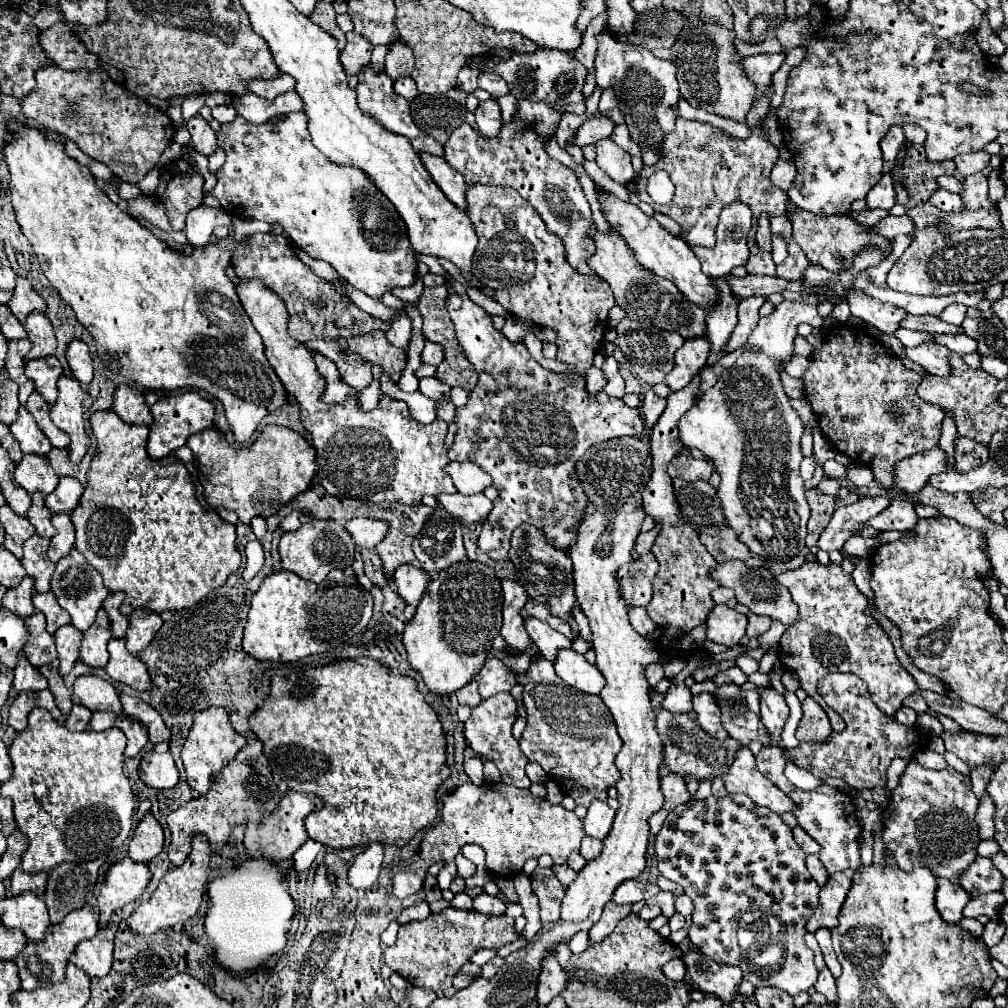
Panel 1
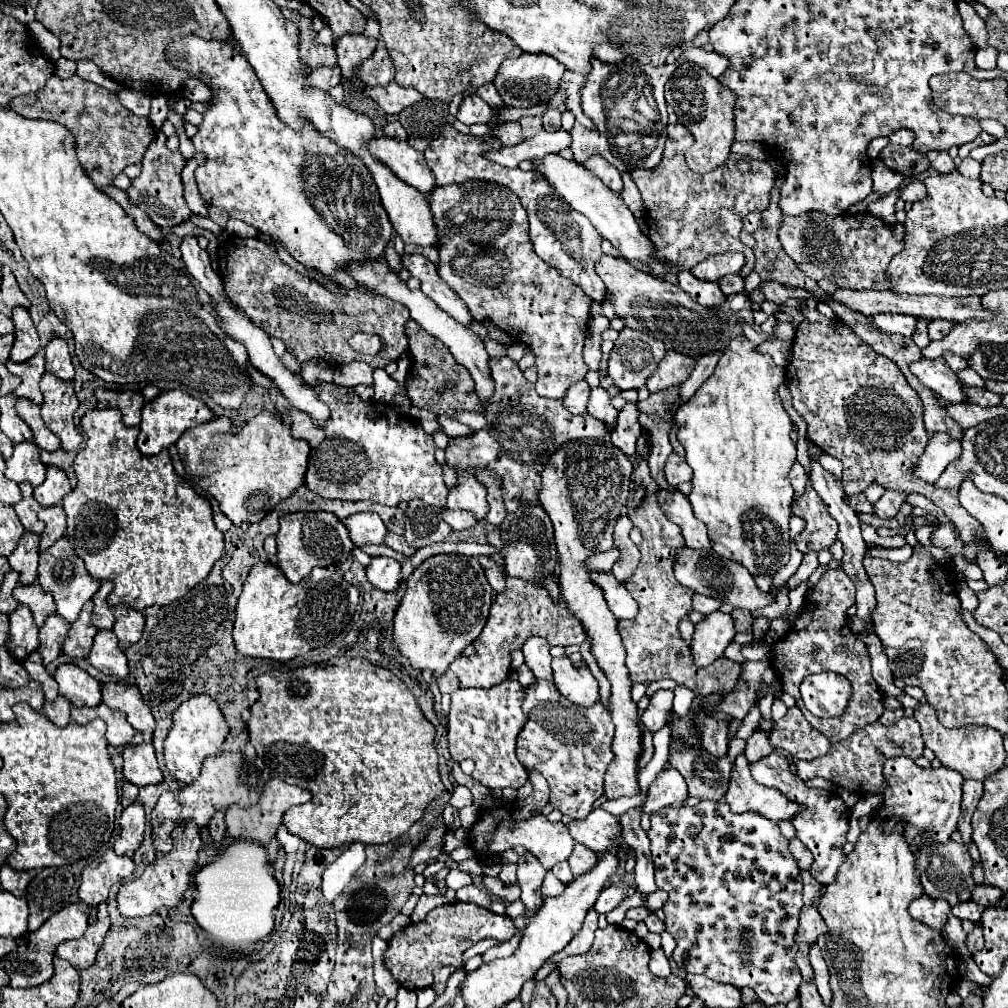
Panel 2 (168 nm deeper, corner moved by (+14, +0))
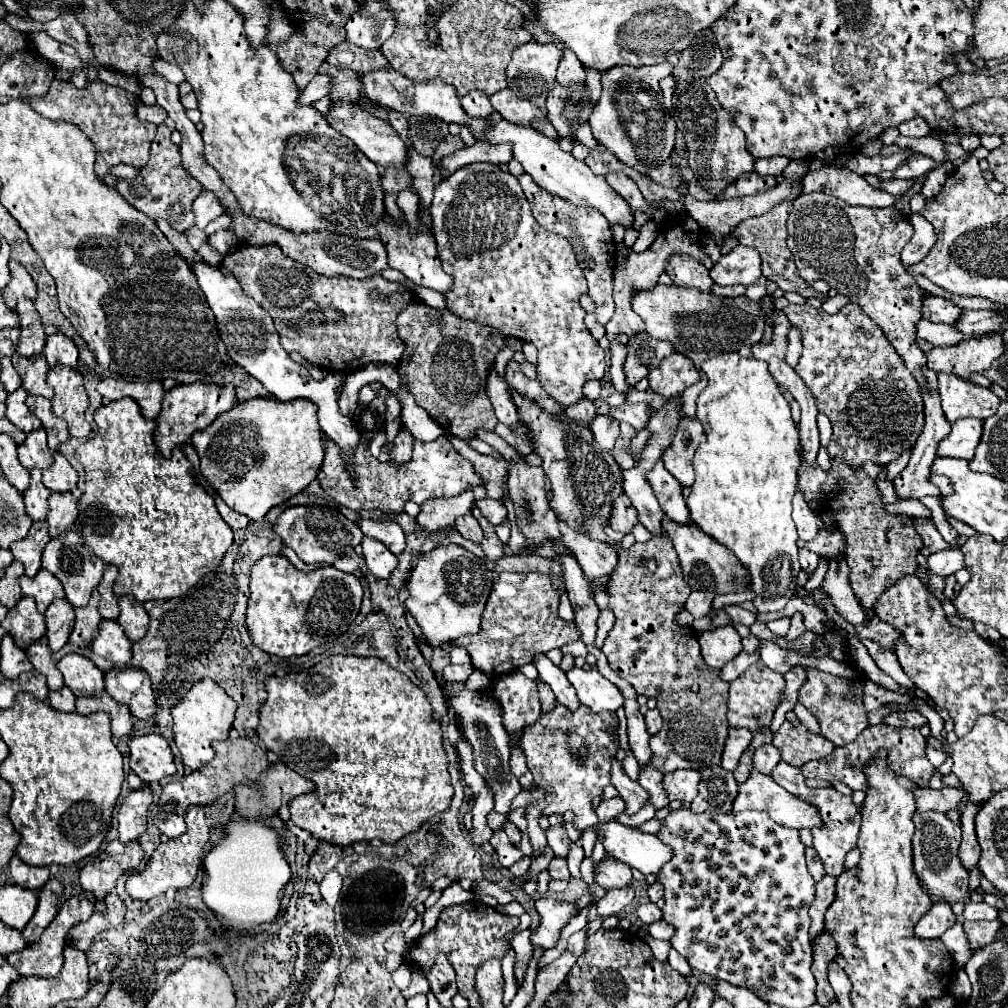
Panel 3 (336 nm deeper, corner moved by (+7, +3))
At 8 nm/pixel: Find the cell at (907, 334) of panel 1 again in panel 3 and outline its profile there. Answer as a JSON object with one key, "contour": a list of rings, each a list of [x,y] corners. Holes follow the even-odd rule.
{"contour":[[[1000,333],[984,335],[982,339],[968,339],[954,347],[934,347],[926,353],[928,367],[932,371],[950,371],[968,379],[972,373],[984,373],[994,359],[1004,351],[1004,339]]]}

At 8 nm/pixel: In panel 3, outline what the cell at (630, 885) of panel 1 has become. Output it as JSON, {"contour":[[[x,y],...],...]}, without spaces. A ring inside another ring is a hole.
{"contour":[[[632,887],[610,889],[610,891],[606,893],[606,897],[596,905],[598,915],[602,915],[602,917],[618,915],[618,913],[620,913],[632,899],[634,899],[634,889],[632,889]]]}

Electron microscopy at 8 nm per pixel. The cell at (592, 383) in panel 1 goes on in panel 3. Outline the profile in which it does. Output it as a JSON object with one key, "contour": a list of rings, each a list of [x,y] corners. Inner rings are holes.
{"contour":[[[580,399],[580,401],[574,403],[572,407],[568,407],[564,413],[566,413],[570,419],[574,419],[574,421],[590,423],[590,421],[596,417],[596,407],[594,407],[594,403],[590,403],[590,401],[586,401],[586,399]]]}

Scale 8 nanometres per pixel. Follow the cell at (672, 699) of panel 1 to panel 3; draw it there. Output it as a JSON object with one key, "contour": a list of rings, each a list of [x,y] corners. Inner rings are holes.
{"contour":[[[650,709],[650,711],[644,715],[644,719],[646,719],[646,729],[648,729],[648,733],[650,733],[650,735],[656,735],[656,733],[660,731],[660,727],[662,727],[662,717],[660,717],[658,709]]]}

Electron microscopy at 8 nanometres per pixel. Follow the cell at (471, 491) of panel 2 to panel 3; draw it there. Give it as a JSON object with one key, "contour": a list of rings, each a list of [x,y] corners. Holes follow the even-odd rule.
{"contour":[[[482,499],[482,501],[476,501],[478,509],[482,511],[482,515],[492,523],[492,525],[500,525],[506,521],[506,507],[502,501],[496,501],[496,499]]]}

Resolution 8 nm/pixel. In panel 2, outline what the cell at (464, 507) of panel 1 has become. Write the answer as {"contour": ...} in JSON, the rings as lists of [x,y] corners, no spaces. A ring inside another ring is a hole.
{"contour":[[[443,508],[441,516],[453,530],[467,530],[467,528],[473,528],[477,524],[477,518],[473,518],[473,514],[469,514],[467,510]]]}

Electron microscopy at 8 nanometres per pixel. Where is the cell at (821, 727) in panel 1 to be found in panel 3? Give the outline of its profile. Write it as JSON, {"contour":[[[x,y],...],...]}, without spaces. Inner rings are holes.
{"contour":[[[784,721],[784,725],[774,733],[774,747],[780,751],[782,761],[802,767],[812,759],[824,759],[834,749],[834,743],[822,735],[812,735],[802,723]]]}

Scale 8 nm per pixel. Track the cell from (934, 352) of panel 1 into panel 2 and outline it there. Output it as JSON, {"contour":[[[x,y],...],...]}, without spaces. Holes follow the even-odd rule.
{"contour":[[[921,358],[913,362],[909,370],[913,370],[913,374],[923,382],[923,386],[929,386],[929,390],[943,396],[949,404],[965,402],[965,394],[959,386],[959,380],[943,358],[935,358],[935,360]]]}

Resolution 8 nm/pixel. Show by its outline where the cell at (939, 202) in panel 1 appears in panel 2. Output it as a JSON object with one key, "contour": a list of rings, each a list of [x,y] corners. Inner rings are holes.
{"contour":[[[913,180],[903,192],[901,192],[901,198],[905,202],[917,202],[921,198],[925,198],[925,184],[919,182],[919,180]]]}

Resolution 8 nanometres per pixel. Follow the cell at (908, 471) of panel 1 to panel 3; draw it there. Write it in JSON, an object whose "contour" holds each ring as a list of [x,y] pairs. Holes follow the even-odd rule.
{"contour":[[[964,417],[964,419],[952,423],[950,435],[946,439],[942,439],[938,445],[938,455],[970,461],[980,443],[982,425],[984,423],[974,417]]]}

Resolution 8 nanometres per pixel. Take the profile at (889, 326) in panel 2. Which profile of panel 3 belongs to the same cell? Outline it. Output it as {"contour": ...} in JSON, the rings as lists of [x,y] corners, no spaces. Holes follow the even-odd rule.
{"contour":[[[920,319],[920,323],[918,323],[918,337],[930,341],[934,347],[952,347],[952,345],[964,341],[964,335],[960,331],[956,331],[956,327],[932,323],[926,319]]]}

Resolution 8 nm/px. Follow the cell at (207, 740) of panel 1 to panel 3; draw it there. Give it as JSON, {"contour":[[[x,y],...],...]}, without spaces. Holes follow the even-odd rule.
{"contour":[[[212,679],[196,681],[188,689],[188,693],[180,699],[180,703],[176,703],[176,707],[172,707],[174,741],[182,753],[182,761],[188,769],[192,769],[192,771],[202,769],[214,757],[214,749],[210,747],[210,743],[218,741],[218,739],[220,741],[228,739],[228,731],[232,727],[234,713],[236,713],[234,699]]]}

